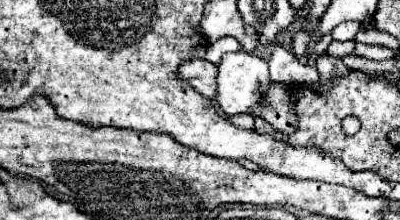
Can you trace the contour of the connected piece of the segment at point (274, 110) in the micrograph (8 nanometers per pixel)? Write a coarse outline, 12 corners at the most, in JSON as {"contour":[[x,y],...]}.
{"contour":[[274,83],[258,115],[284,135],[296,133],[290,85]]}

